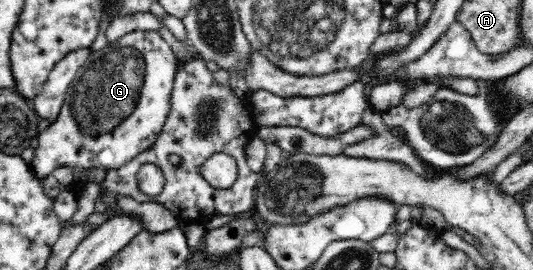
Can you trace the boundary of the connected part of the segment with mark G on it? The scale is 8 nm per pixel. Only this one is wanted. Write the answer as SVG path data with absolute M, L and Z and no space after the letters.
M157 31L129 32L115 42L108 42L100 50L91 50L65 91L59 116L38 133L36 157L29 162L33 175L40 180L59 167L117 170L141 152L149 150L169 116L176 68L176 55Z

